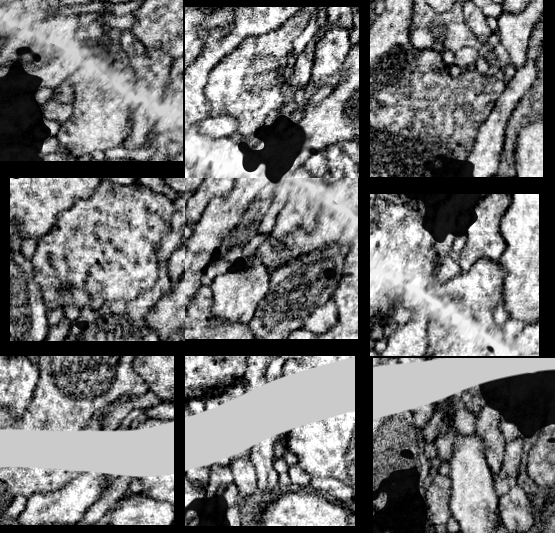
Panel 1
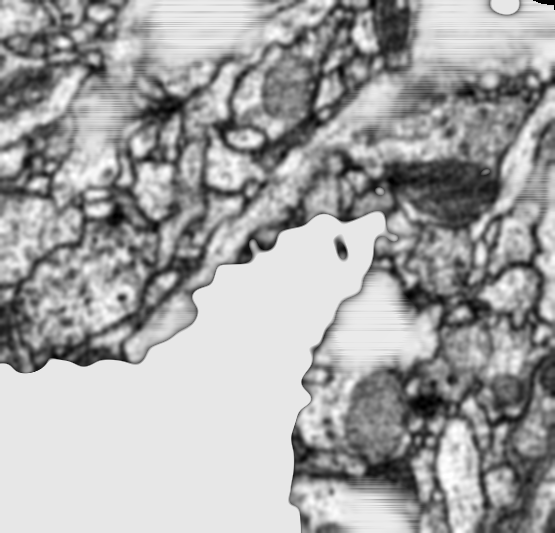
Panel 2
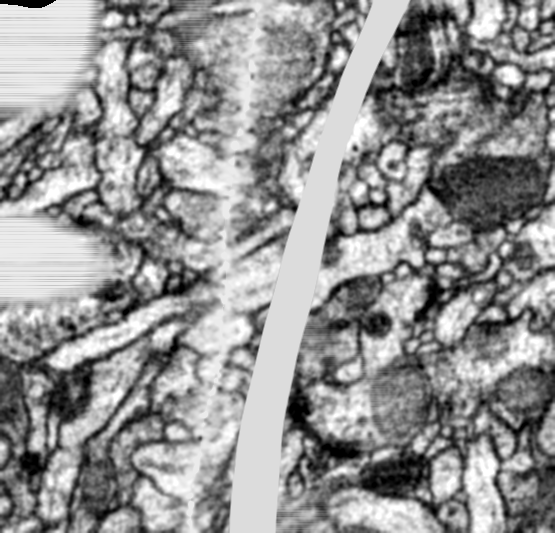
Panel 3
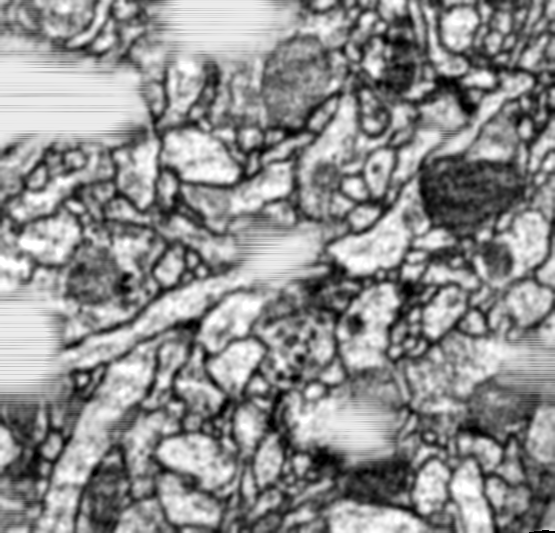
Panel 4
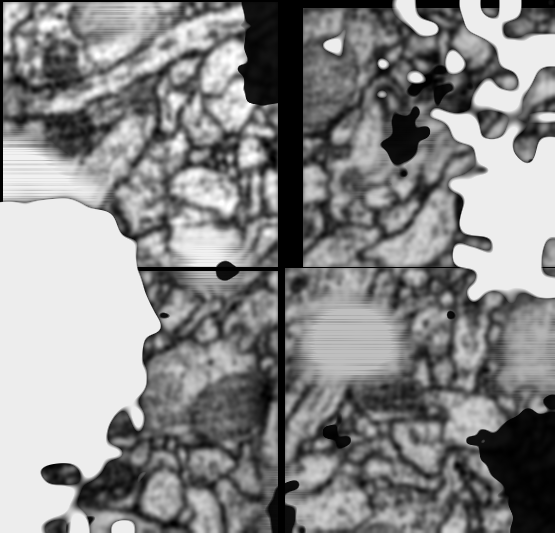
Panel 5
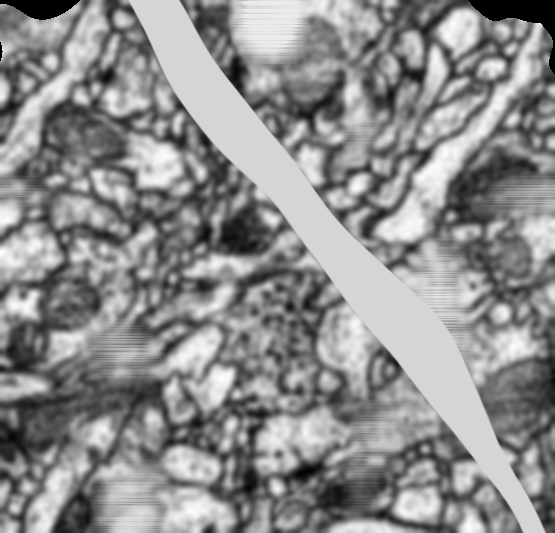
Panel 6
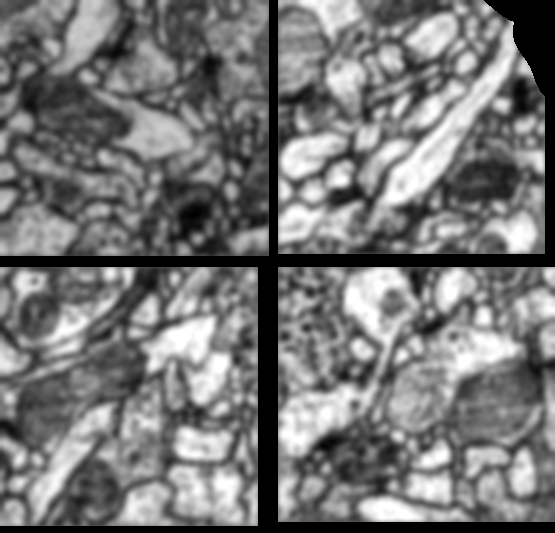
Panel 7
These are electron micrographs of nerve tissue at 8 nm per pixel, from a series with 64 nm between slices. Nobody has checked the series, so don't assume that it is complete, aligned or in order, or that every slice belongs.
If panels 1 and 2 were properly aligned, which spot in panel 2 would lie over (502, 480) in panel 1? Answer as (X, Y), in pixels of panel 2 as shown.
(485, 451)

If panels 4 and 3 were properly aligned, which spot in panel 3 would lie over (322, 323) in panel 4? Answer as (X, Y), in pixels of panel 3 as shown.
(346, 319)

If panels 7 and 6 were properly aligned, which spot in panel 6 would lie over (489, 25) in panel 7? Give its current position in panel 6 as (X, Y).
(512, 29)

